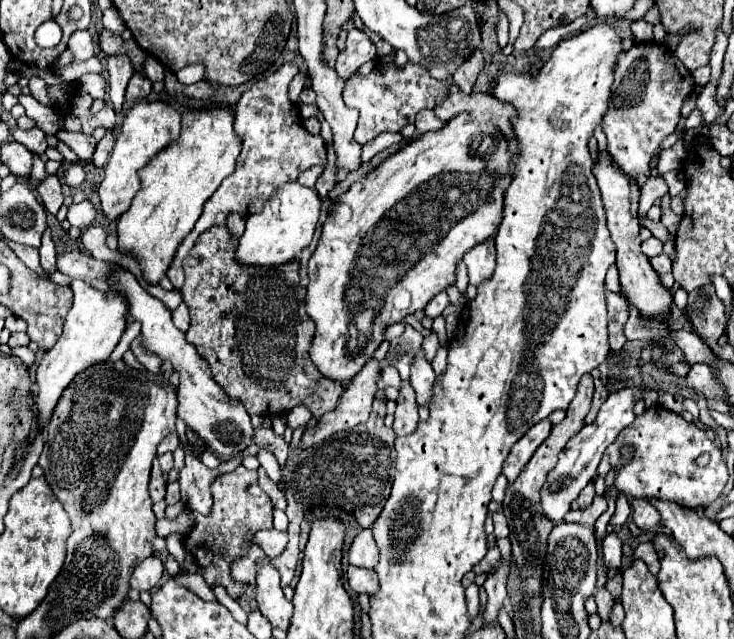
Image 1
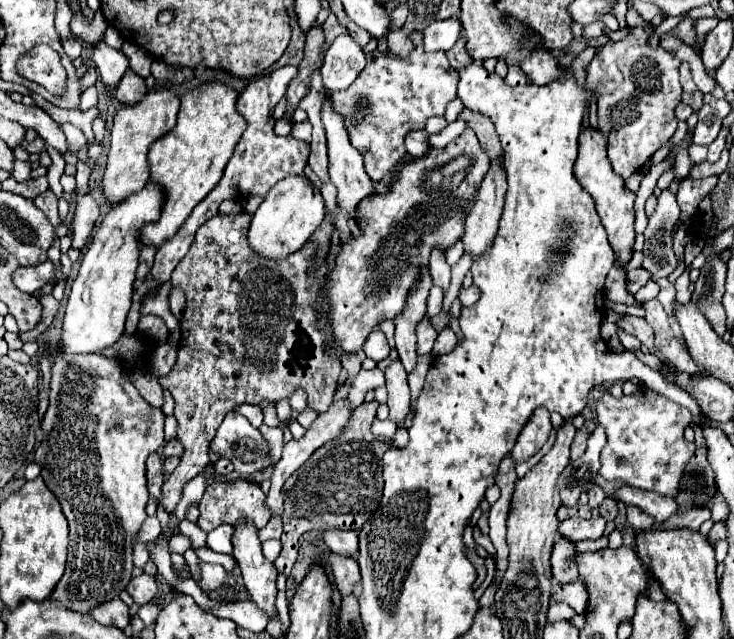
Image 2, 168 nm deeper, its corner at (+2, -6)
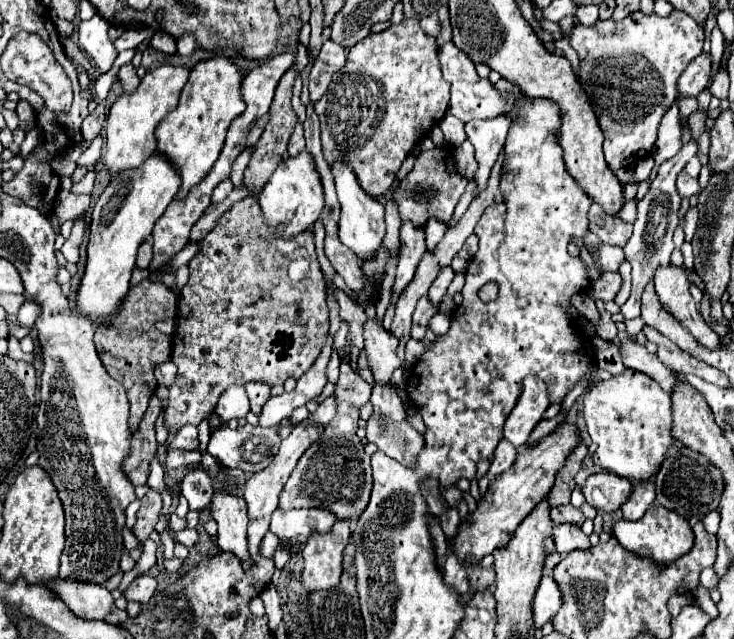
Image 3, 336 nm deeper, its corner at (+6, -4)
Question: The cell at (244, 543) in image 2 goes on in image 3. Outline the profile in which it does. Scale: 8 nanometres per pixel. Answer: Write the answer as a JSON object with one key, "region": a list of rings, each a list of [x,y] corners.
{"region":[[[217,489],[211,499],[211,515],[217,521],[219,549],[239,555],[243,567],[251,567],[247,553],[247,505],[237,493],[229,489]]]}

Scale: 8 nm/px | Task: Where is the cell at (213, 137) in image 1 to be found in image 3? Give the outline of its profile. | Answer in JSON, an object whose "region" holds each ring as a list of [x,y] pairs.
{"region":[[[211,57],[199,61],[191,69],[189,81],[181,91],[175,111],[171,111],[157,125],[157,149],[169,155],[183,181],[177,197],[183,197],[191,187],[195,187],[195,183],[199,183],[199,179],[203,179],[203,175],[207,175],[207,171],[219,157],[219,151],[223,149],[231,121],[245,111],[245,101],[241,97],[241,81],[243,71],[227,57]]]}

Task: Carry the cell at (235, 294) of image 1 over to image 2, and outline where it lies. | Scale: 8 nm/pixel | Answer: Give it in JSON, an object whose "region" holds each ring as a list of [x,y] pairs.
{"region":[[[237,213],[237,215],[215,215],[213,219],[209,219],[205,225],[199,227],[199,233],[195,235],[195,241],[189,249],[189,253],[179,261],[179,265],[175,267],[173,271],[173,277],[171,277],[171,285],[173,287],[181,287],[185,297],[187,297],[187,307],[183,311],[183,317],[181,317],[181,343],[179,343],[179,355],[177,355],[177,363],[175,367],[171,369],[169,375],[161,377],[159,383],[163,389],[169,389],[173,399],[175,399],[175,417],[179,421],[179,431],[177,431],[177,437],[179,441],[183,443],[183,455],[181,455],[181,463],[177,465],[177,469],[169,475],[169,479],[165,481],[163,485],[163,495],[159,499],[157,505],[163,505],[169,513],[175,509],[179,497],[181,497],[181,487],[183,483],[187,483],[189,479],[193,479],[197,473],[203,471],[203,467],[209,463],[209,443],[211,439],[215,437],[215,429],[219,427],[219,423],[223,421],[225,413],[229,411],[235,411],[239,405],[243,403],[249,403],[249,405],[259,405],[261,401],[269,401],[269,403],[277,403],[281,399],[289,399],[297,389],[303,389],[307,393],[307,405],[317,411],[317,413],[325,413],[329,409],[329,405],[333,403],[333,395],[335,395],[335,389],[339,387],[337,379],[339,379],[339,371],[341,371],[341,363],[337,357],[331,357],[327,351],[325,351],[325,341],[329,339],[327,333],[319,331],[317,329],[317,311],[315,311],[315,303],[317,303],[317,297],[319,297],[319,291],[321,291],[321,283],[317,283],[315,275],[309,273],[309,267],[311,267],[311,257],[315,255],[315,245],[313,243],[307,243],[303,249],[299,249],[299,253],[293,253],[291,257],[283,259],[283,261],[267,261],[265,257],[255,257],[255,253],[249,251],[249,245],[247,245],[247,229],[249,229],[249,221],[251,221],[251,215],[249,213]]]}

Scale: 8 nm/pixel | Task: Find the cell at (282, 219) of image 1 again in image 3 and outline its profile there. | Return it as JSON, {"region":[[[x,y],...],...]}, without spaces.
{"region":[[[303,149],[297,157],[287,157],[279,163],[259,195],[259,205],[267,227],[279,231],[283,237],[293,237],[309,229],[319,219],[323,209],[323,187],[315,169],[315,161],[307,149]]]}

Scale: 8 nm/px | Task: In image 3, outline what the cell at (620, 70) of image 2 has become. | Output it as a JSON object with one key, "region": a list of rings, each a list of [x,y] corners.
{"region":[[[635,11],[621,21],[599,19],[593,27],[575,23],[571,33],[563,35],[569,37],[569,45],[579,55],[579,83],[605,135],[605,161],[613,171],[629,169],[651,155],[657,127],[677,99],[677,79],[701,55],[703,27],[683,11],[673,11],[667,17]]]}

